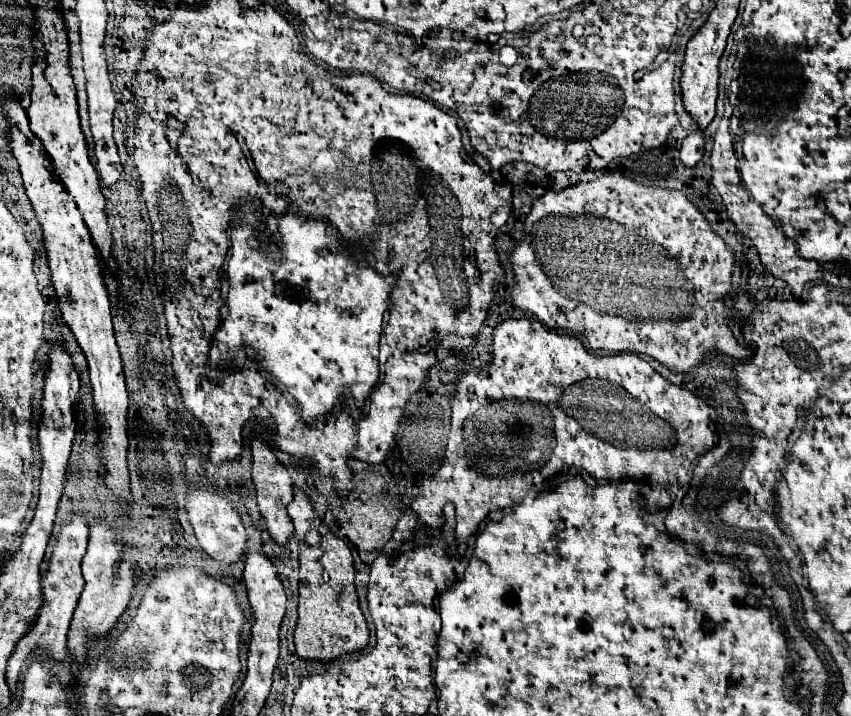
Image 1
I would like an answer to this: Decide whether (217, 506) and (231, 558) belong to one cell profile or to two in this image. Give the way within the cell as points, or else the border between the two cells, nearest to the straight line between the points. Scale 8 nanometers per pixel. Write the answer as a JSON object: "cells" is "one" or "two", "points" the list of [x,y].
{"cells":"one","points":[[221,532]]}

